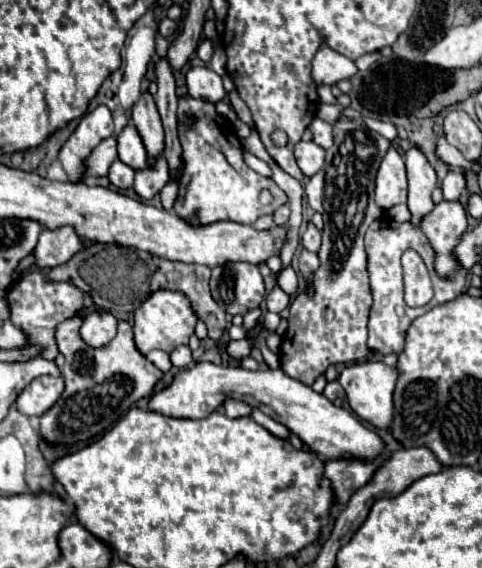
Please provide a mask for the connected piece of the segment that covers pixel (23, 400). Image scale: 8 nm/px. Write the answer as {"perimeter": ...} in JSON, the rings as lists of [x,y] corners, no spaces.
{"perimeter":[[[39,376],[17,398],[17,410],[25,416],[41,416],[63,392],[63,378]]]}

